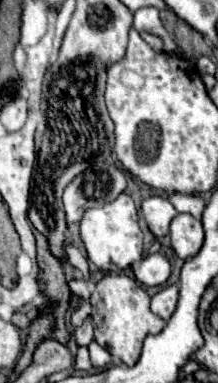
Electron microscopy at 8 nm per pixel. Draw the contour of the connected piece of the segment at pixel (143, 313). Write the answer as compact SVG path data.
M105 274L97 282L89 302L93 306L95 340L113 356L121 358L127 366L133 366L139 360L145 336L159 334L165 326L165 320L149 310L147 292L137 284L135 278L129 278L125 274Z

